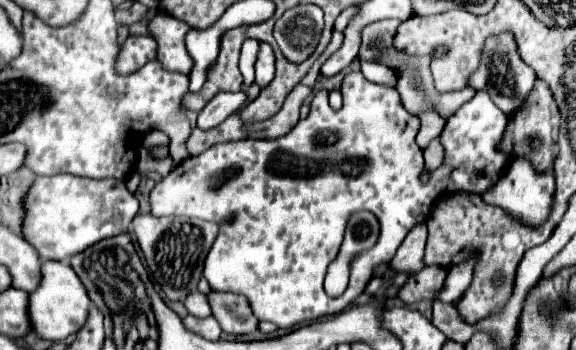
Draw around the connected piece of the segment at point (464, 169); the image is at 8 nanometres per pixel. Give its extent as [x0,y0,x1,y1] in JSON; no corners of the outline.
[151,72,509,328]

